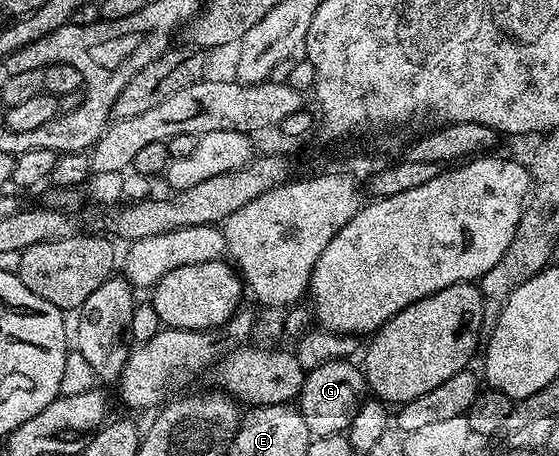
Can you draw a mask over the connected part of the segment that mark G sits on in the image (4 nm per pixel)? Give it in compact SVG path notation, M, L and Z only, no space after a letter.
M350 359L329 361L307 372L296 407L304 415L304 423L308 423L308 431L314 437L346 433L352 419L356 419L356 411L362 406L368 386L363 370L359 366L357 369L354 363Z

